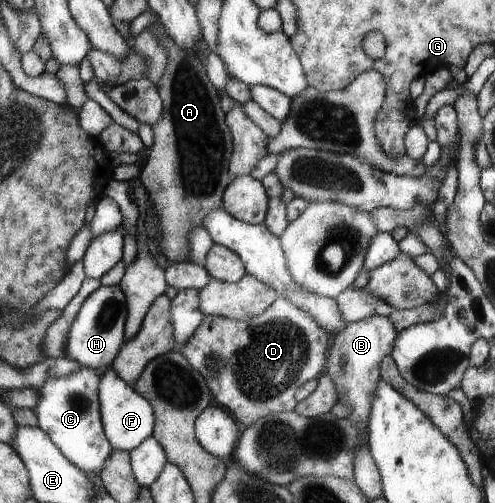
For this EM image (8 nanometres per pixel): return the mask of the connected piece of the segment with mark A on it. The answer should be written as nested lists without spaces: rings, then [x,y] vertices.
[[[155,19],[148,26],[150,32],[158,37],[159,45],[167,54],[163,75],[159,78],[159,94],[163,98],[164,113],[152,126],[154,144],[150,147],[146,162],[140,170],[139,178],[154,202],[158,224],[160,225],[160,246],[169,263],[188,260],[188,233],[194,227],[202,226],[204,217],[223,204],[224,193],[232,183],[229,168],[235,144],[227,124],[227,114],[220,105],[220,96],[206,74],[207,62],[195,51],[183,49],[173,41],[164,24]]]

